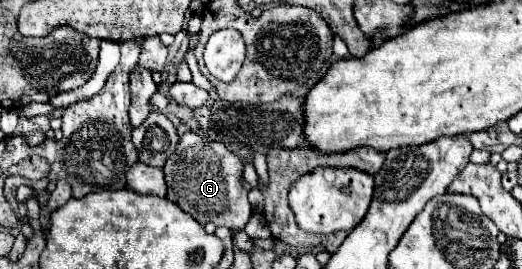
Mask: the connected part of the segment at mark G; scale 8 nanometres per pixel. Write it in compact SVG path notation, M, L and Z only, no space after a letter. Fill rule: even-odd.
M192 131L180 137L176 153L166 161L164 175L168 183L168 199L190 213L198 223L224 225L228 229L244 229L252 217L252 205L248 203L248 191L242 185L244 165L240 157L228 151L218 141L208 141Z

